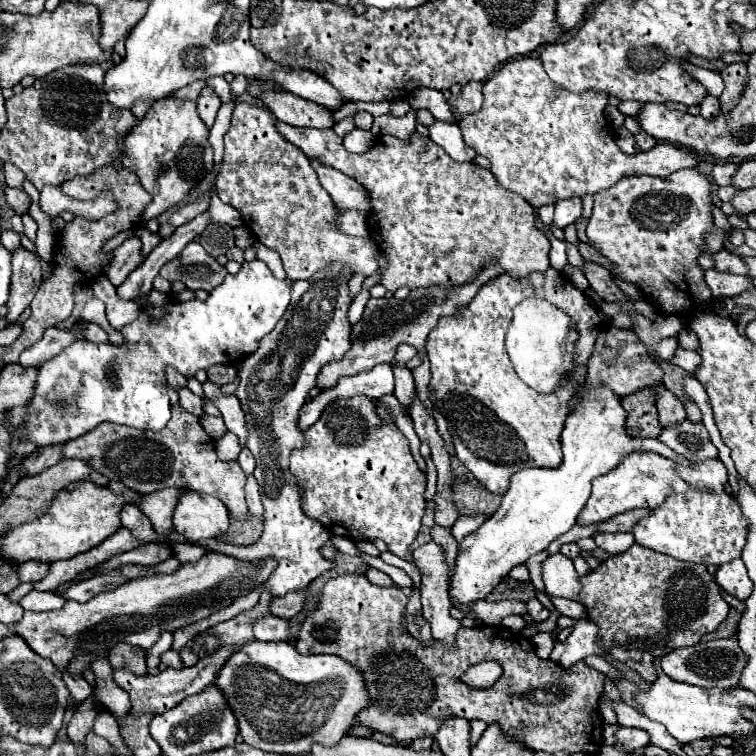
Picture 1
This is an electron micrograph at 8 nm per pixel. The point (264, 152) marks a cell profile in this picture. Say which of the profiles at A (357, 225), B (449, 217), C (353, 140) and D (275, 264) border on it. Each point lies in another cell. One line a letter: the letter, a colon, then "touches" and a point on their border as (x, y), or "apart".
A: touches (344, 231)
B: touches (291, 142)
C: apart
D: touches (277, 253)

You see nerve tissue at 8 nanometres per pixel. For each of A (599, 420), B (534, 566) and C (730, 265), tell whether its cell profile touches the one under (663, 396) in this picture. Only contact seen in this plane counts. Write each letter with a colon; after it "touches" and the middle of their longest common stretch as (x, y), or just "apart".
A: apart
B: apart
C: apart

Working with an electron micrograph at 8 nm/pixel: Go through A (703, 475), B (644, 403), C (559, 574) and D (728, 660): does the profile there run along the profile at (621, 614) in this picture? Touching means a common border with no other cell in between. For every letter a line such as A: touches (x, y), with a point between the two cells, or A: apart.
A: touches (669, 555)
B: apart
C: touches (580, 587)
D: touches (680, 647)

